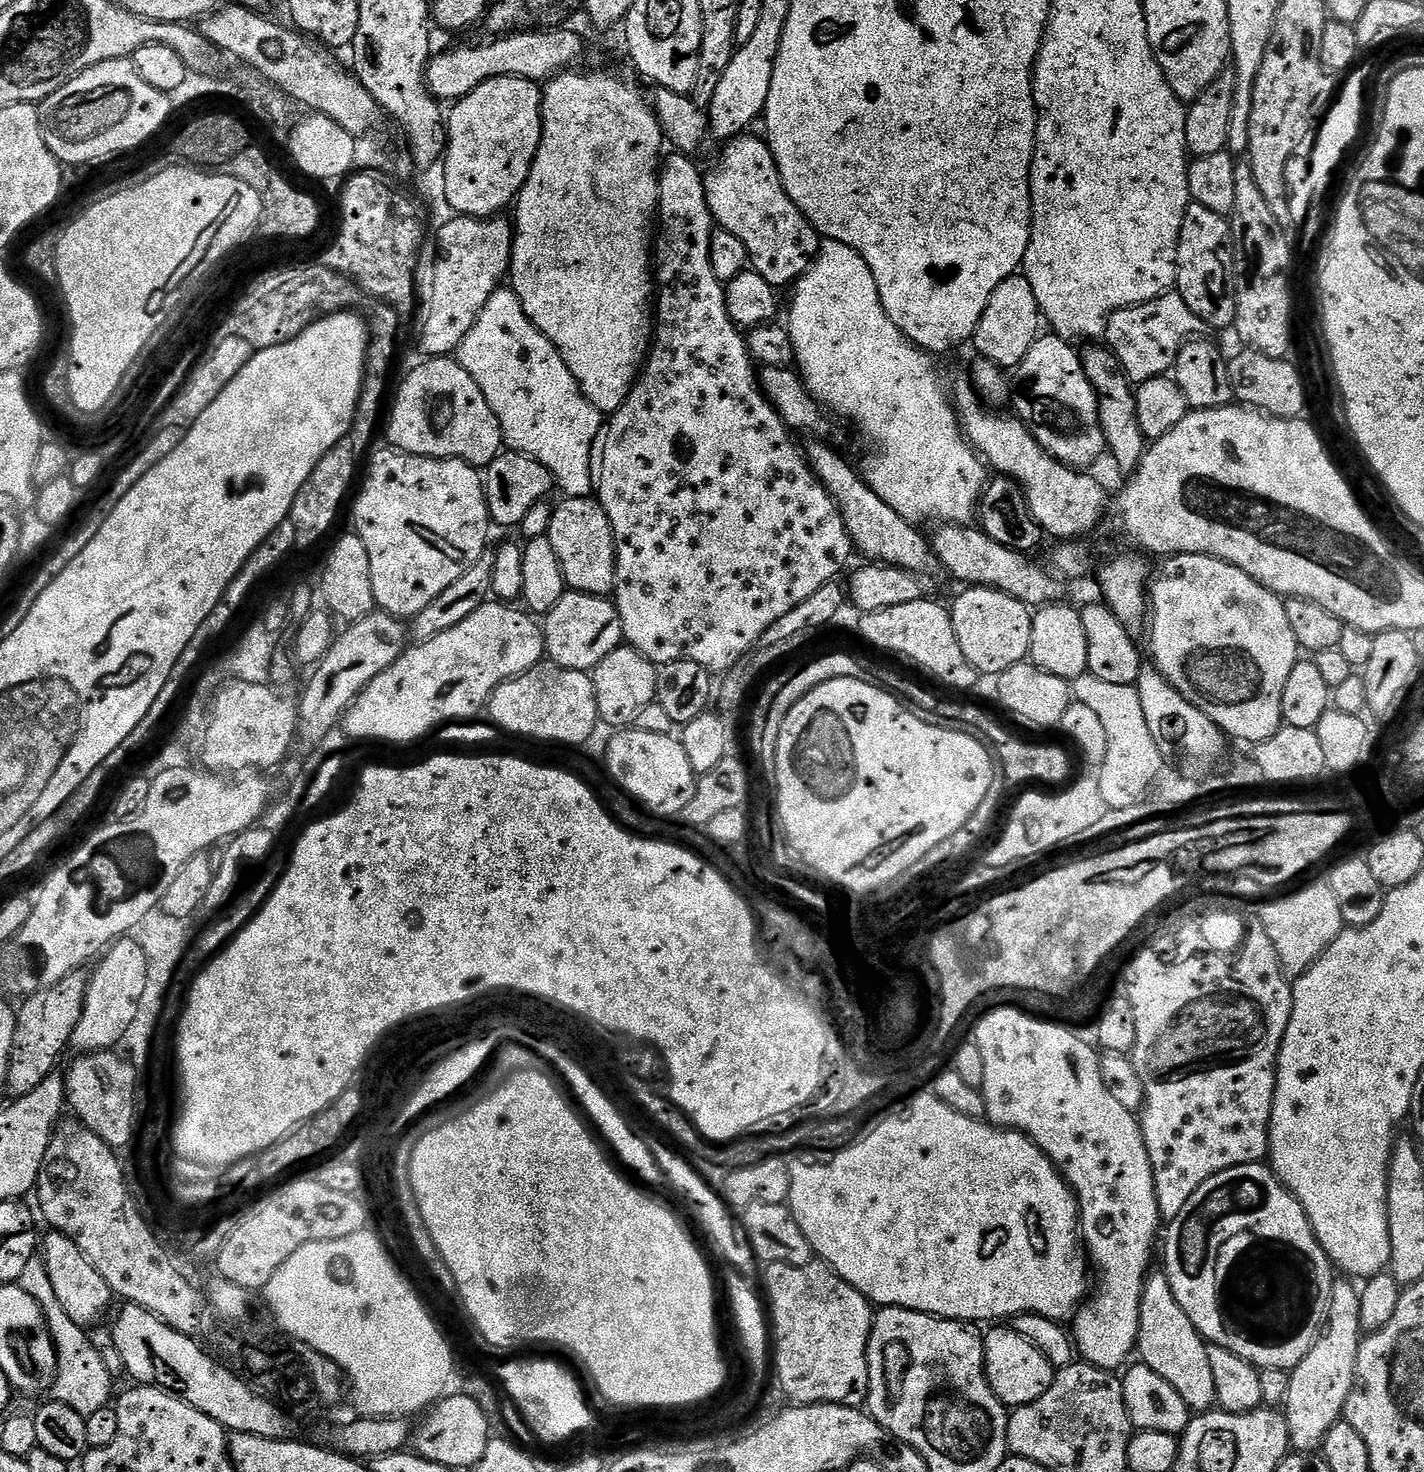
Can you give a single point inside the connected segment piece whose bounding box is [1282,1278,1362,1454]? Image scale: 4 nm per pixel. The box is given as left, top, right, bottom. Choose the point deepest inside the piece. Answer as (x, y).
(1319, 1385)

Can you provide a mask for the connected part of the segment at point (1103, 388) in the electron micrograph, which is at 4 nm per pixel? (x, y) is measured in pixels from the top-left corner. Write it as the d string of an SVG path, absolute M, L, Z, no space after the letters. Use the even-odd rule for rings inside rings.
M1088 346L1083 349L1082 359L1086 378L1090 378L1098 397L1099 418L1102 422L1103 436L1109 455L1113 456L1117 466L1124 474L1134 472L1140 464L1146 451L1146 437L1141 432L1140 423L1137 420L1137 402L1135 389L1131 381L1124 375L1124 367L1120 365L1119 358L1113 354L1107 346Z

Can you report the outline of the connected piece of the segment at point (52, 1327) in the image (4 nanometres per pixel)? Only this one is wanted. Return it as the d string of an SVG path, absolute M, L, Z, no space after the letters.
M34 1258L26 1262L26 1270L22 1270L18 1283L22 1290L26 1290L26 1294L30 1294L30 1298L34 1298L34 1302L38 1302L56 1347L56 1380L51 1386L51 1395L56 1395L53 1397L59 1403L78 1410L78 1414L84 1417L94 1414L94 1410L109 1407L113 1396L108 1364L104 1361L103 1354L92 1345L92 1340L88 1337L91 1335L77 1326L70 1319L70 1314L66 1314L66 1310L62 1310L62 1302L58 1302L58 1297L54 1295L54 1286L50 1286L50 1274L46 1274L43 1259Z

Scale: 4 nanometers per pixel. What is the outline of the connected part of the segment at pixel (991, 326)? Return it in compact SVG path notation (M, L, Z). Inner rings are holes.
M1017 274L1006 278L994 294L990 294L990 302L986 310L980 315L976 327L974 345L980 351L983 359L994 362L1005 370L1014 370L1026 358L1030 346L1034 346L1037 336L1041 335L1042 300L1036 297L1030 281L1024 274Z

